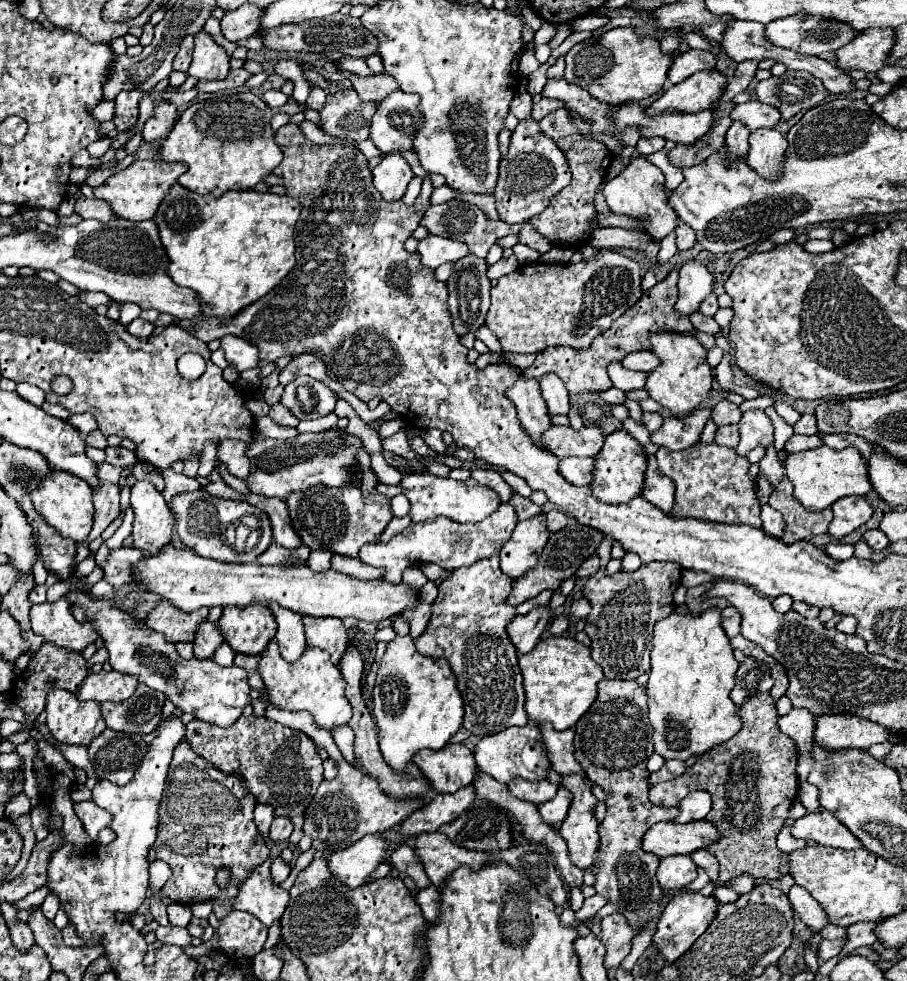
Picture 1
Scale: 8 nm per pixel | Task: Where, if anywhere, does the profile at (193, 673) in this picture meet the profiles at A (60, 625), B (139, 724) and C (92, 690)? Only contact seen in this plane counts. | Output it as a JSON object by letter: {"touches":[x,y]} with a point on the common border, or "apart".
{"A":{"touches":[81,620]},"B":{"touches":[154,689]},"C":{"touches":[127,673]}}

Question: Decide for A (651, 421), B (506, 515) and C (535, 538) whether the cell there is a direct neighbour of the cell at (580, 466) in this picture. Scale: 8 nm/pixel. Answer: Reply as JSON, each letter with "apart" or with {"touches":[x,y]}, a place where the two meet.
{"A":"apart","B":"apart","C":"apart"}

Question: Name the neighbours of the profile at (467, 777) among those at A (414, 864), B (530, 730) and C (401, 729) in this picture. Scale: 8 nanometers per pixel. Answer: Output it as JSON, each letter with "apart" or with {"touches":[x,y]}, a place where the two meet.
{"A":"apart","B":{"touches":[475,759]},"C":{"touches":[429,749]}}

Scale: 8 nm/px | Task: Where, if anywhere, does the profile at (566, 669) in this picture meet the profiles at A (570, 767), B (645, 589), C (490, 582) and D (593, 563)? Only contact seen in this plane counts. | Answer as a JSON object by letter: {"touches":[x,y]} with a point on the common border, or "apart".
{"A":{"touches":[555,728]},"B":{"touches":[596,662]},"C":{"touches":[523,689]},"D":"apart"}

